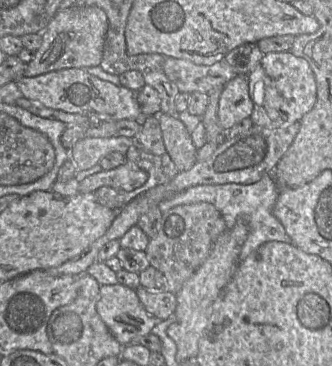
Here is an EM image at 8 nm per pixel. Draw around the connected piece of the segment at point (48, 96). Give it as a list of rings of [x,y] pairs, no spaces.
[[[84,68],[53,71],[36,77],[21,77],[17,80],[23,97],[47,108],[73,114],[83,114],[97,122],[119,120],[144,121],[146,118],[136,100],[136,93],[123,86],[114,85],[88,73]]]

